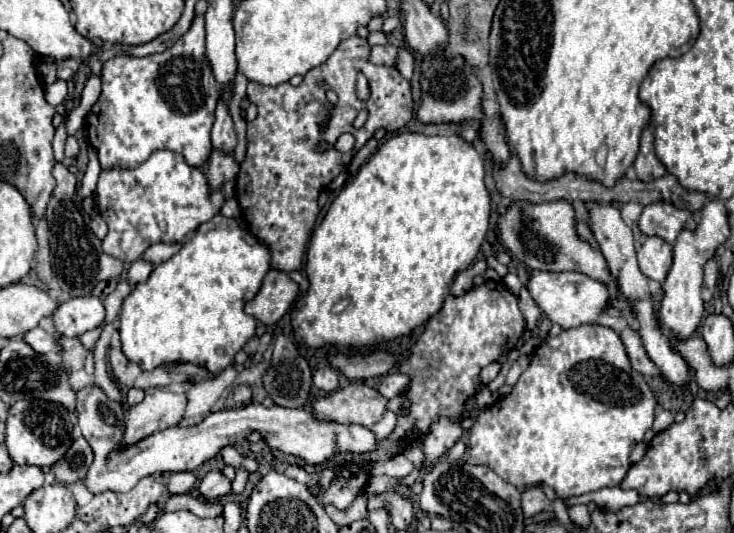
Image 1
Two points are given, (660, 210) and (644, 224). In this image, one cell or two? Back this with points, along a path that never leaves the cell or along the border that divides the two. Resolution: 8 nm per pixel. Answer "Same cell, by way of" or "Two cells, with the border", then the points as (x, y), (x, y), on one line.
Same cell, by way of (645, 216)

